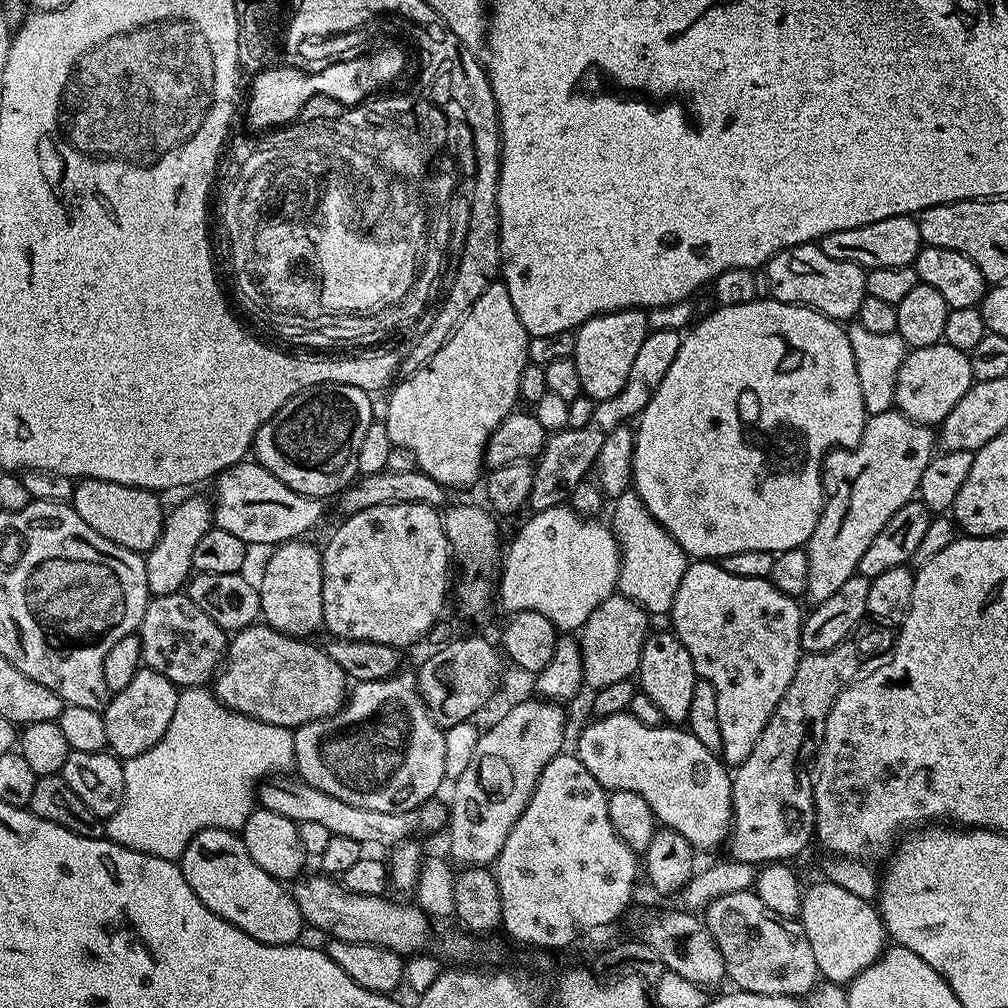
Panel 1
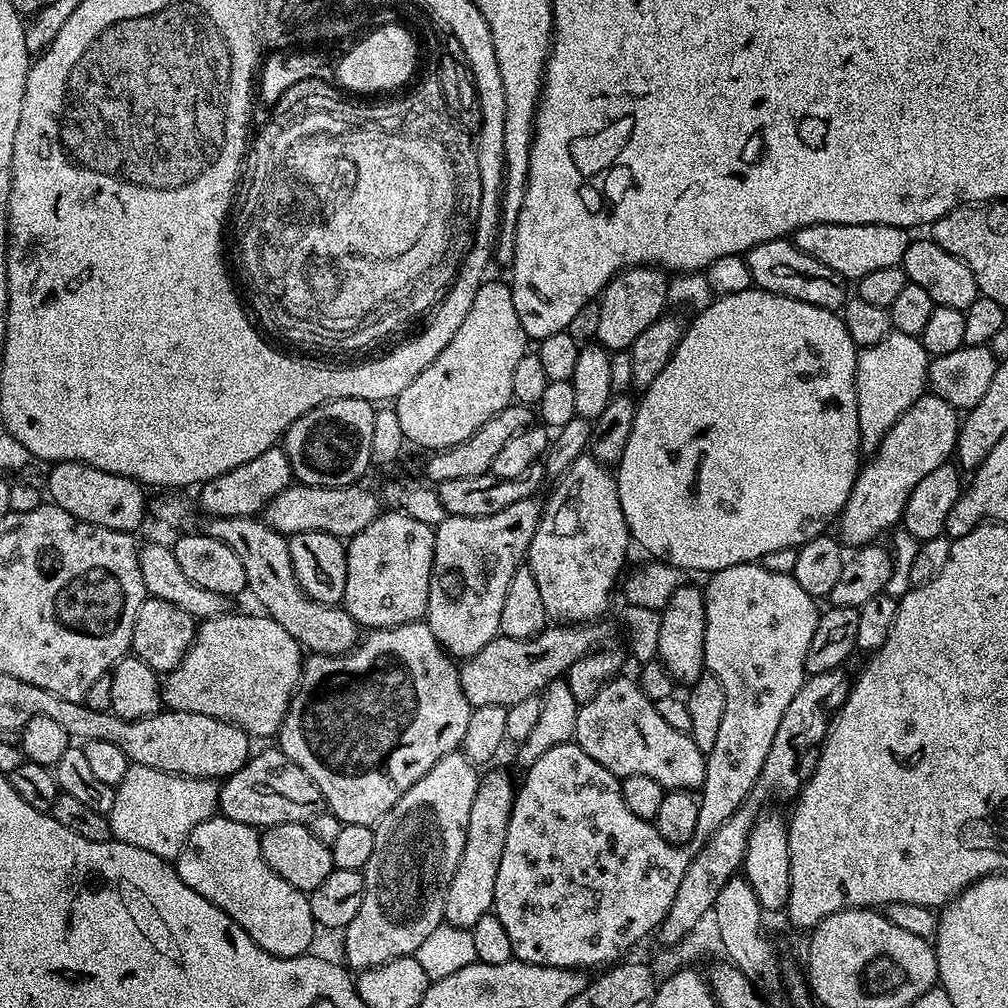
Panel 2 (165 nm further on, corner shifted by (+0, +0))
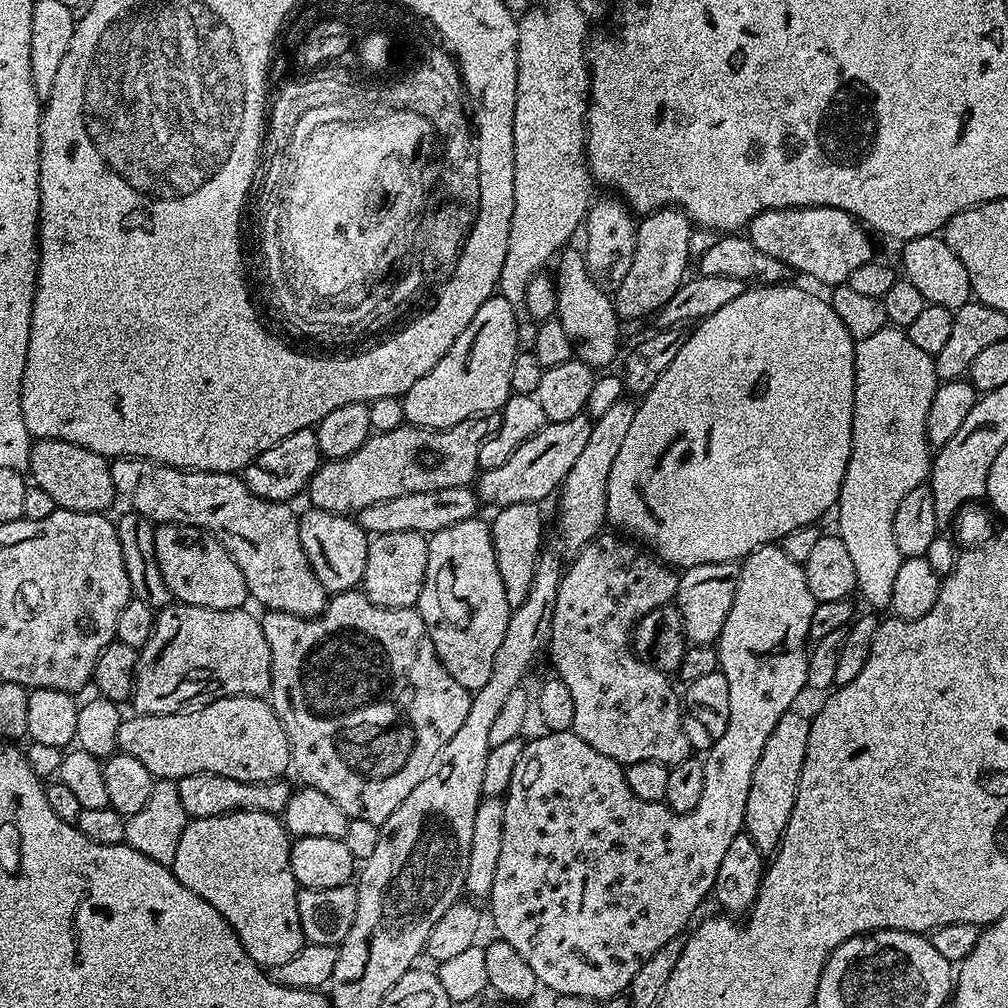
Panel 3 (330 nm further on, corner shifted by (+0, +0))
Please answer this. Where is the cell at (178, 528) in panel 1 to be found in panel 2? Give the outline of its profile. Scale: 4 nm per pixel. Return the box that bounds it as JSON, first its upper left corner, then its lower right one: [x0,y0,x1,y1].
[199,446,293,517]

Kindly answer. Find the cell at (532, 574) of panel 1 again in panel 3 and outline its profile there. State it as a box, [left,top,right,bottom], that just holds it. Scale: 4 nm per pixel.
[558,400,636,550]

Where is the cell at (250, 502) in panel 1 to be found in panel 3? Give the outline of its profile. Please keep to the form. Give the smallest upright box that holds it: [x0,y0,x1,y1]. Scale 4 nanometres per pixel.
[358,486,478,536]

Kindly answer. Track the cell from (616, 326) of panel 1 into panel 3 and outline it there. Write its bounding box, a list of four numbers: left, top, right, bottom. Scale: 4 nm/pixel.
[614,206,694,321]

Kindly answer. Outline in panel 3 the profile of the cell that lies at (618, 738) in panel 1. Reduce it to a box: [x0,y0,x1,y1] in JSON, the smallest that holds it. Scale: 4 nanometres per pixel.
[546,536,690,766]

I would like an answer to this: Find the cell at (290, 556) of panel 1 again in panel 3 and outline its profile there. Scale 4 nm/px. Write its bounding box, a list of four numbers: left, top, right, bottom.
[298,506,369,594]

